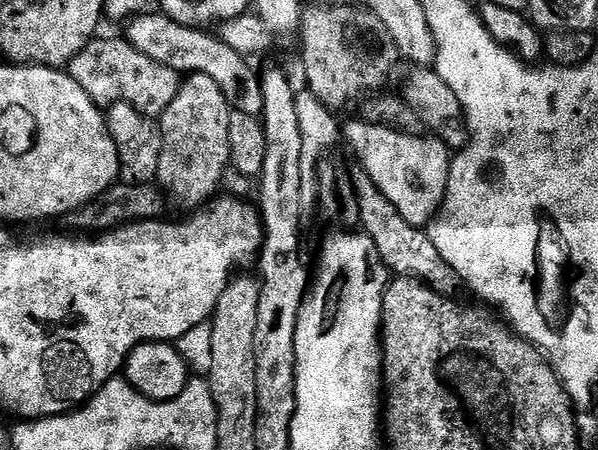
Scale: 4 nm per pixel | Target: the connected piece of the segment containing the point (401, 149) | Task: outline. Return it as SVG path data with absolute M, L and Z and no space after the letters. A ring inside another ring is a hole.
M362 118L344 123L342 139L355 151L358 167L364 168L375 185L397 206L401 218L414 228L430 225L443 204L453 159L446 144L426 135L410 136L381 126L368 124Z

